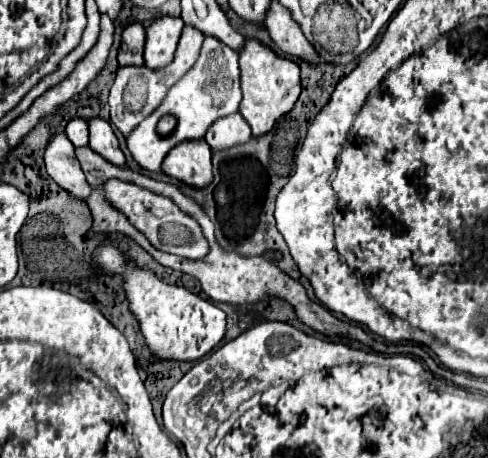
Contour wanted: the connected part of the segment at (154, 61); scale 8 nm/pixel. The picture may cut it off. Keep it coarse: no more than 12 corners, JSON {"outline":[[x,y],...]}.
{"outline":[[164,16],[146,28],[144,60],[160,70],[172,62],[184,22]]}

